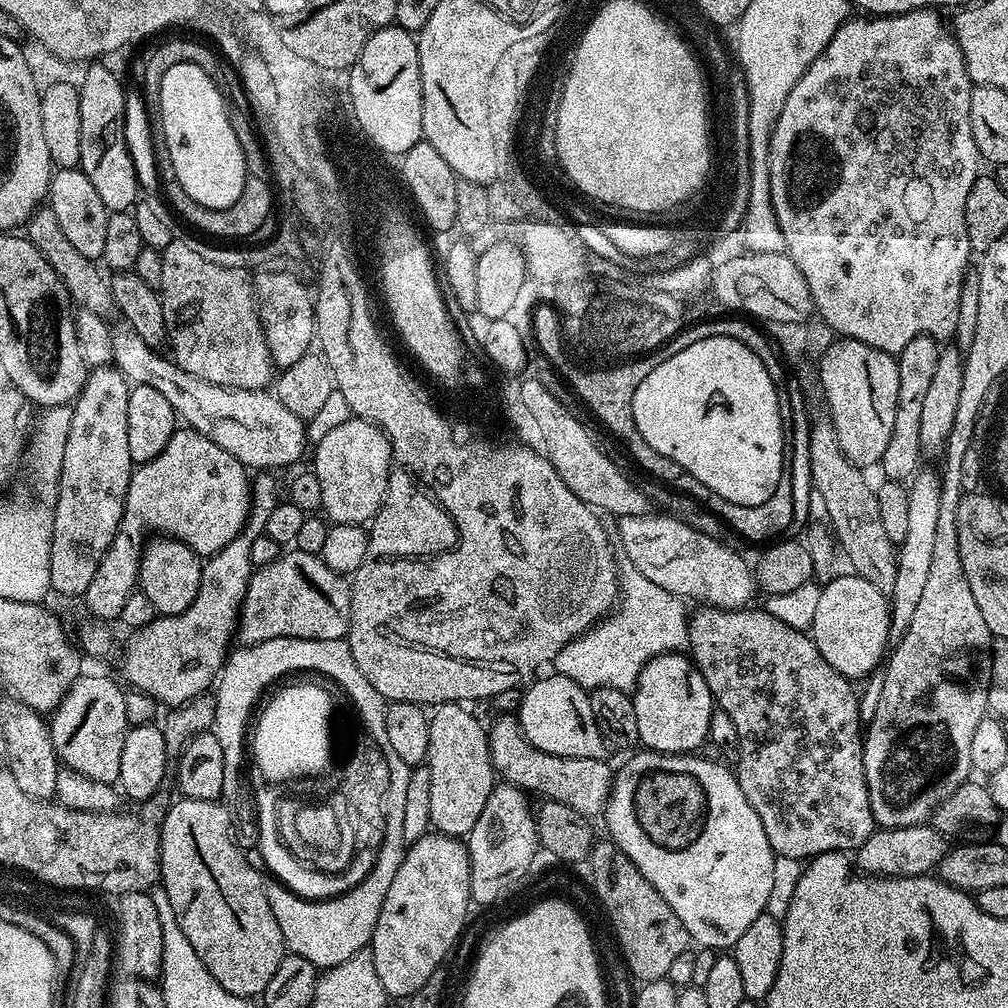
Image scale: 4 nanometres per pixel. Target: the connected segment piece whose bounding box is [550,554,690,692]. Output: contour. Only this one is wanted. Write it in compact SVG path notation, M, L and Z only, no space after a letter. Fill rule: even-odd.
M623 554L616 556L616 576L620 580L618 603L612 611L592 628L574 638L551 660L555 675L565 676L578 687L617 688L623 692L636 687L638 674L650 658L663 652L680 652L688 646L689 609L679 596L662 590L634 567L634 562Z

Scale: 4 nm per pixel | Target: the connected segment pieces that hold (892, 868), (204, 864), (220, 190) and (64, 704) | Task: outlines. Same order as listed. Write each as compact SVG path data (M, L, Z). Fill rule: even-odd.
M931 823L897 828L877 827L854 853L854 864L866 876L926 876L939 869L950 847L949 837L943 836Z
M187 798L177 799L177 804L172 804L168 808L168 813L164 816L164 821L159 821L160 829L160 884L170 894L170 906L174 909L174 918L178 918L178 927L182 929L182 934L186 934L186 939L190 941L190 946L194 946L198 958L202 958L202 963L206 965L206 970L214 974L214 982L222 990L226 990L234 998L240 996L263 997L266 990L266 982L274 978L274 970L278 970L278 962L286 955L286 945L282 938L282 930L278 926L278 921L274 919L274 910L270 910L270 902L266 902L266 890L264 889L265 877L260 876L261 869L251 864L247 860L245 853L236 844L233 832L233 818L231 813L220 800L189 800Z
M179 64L170 66L160 83L158 109L160 108L160 124L164 127L162 143L168 148L168 160L174 166L174 174L178 178L180 188L194 198L194 202L202 202L207 208L228 208L238 202L238 194L242 194L246 175L242 150L235 136L234 121L226 107L223 91L197 64Z
M81 675L50 716L52 741L60 764L86 778L94 778L94 782L110 785L120 779L122 742L126 742L129 729L124 701L126 692L117 684L108 676Z

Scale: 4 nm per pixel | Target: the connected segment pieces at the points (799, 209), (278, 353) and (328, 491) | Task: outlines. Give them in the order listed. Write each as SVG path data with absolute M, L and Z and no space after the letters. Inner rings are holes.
M935 7L919 8L918 10L902 12L898 16L872 16L871 18L860 18L864 20L855 20L855 18L845 20L842 26L838 26L834 38L830 38L826 50L822 50L822 54L818 54L818 58L814 58L814 62L810 62L806 74L802 74L802 78L798 78L794 90L790 90L790 94L782 106L782 112L778 114L778 120L770 138L770 150L768 151L770 190L772 191L772 201L776 207L778 226L784 235L784 246L790 253L792 261L798 266L798 270L802 270L802 274L806 278L810 294L816 303L816 312L819 319L825 322L837 337L857 340L866 346L874 346L878 350L893 354L900 353L906 346L906 342L914 342L914 338L919 336L931 336L937 342L947 341L944 340L947 336L948 339L955 337L959 320L960 300L966 292L964 290L964 275L968 272L968 259L973 259L974 256L966 234L966 194L970 194L970 186L974 186L977 176L981 175L982 172L982 168L980 168L982 157L978 146L974 142L974 130L970 130L970 94L974 85L970 74L966 74L964 55L952 34L949 21L943 20L936 11Z
M292 272L258 273L254 276L254 295L256 297L256 310L260 313L260 325L264 327L264 337L268 343L268 349L272 355L273 365L283 370L294 366L298 358L309 355L311 346L314 344L314 333L316 331L316 306L313 293Z
M353 418L342 422L314 446L314 471L322 485L322 512L332 524L367 525L388 493L392 469L392 447L388 436L376 424Z

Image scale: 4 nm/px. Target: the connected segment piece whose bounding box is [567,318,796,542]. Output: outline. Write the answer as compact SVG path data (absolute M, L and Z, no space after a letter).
M748 318L728 319L732 320L704 320L701 324L692 325L689 323L682 327L667 343L656 349L658 355L651 356L651 359L644 360L644 363L620 368L620 371L597 373L595 375L581 375L577 374L576 371L570 371L567 383L572 385L572 392L575 395L584 397L588 400L588 403L592 404L596 412L600 413L600 416L608 418L608 414L622 414L622 412L626 412L626 408L632 408L634 390L638 390L642 378L646 378L646 374L650 374L652 364L656 364L656 360L666 362L664 356L674 358L674 354L686 350L686 346L694 346L694 342L702 342L702 338L718 338L719 336L734 338L738 342L742 342L742 346L754 350L754 354L758 354L762 366L766 366L766 374L770 374L770 382L774 382L778 394L778 418L782 418L782 474L778 474L778 486L774 486L774 494L770 494L770 498L766 498L766 502L762 502L758 506L742 506L728 501L728 518L724 521L724 524L735 535L737 532L738 535L745 536L748 540L772 542L785 535L783 532L791 526L792 519L796 516L796 496L792 493L792 455L796 452L796 436L792 433L792 427L796 424L796 408L792 405L791 390L784 385L783 362L785 363L785 361L782 359L776 344L766 335L765 329L763 332L762 329L755 328L755 326L760 326L757 326Z

